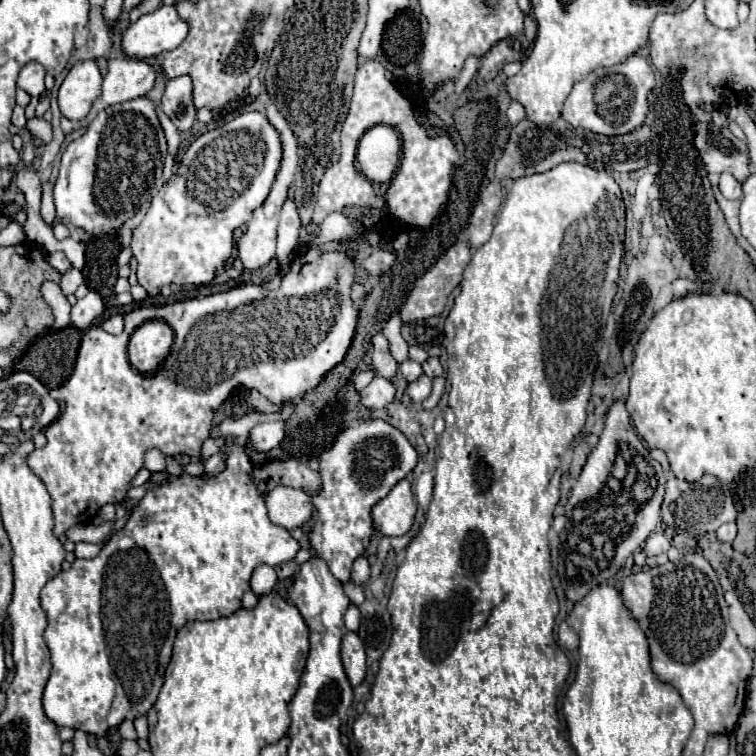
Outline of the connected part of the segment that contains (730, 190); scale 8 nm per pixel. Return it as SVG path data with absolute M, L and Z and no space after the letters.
M721 173L719 179L719 191L723 193L725 199L739 199L743 195L741 183L731 175L731 173Z

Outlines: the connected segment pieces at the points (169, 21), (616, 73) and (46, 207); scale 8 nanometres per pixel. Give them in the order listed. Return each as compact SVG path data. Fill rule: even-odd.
M163 5L155 13L147 13L137 23L131 23L121 35L121 47L127 57L151 59L179 47L187 33L189 25L179 19L175 5Z
M631 55L631 57L625 59L625 63L619 63L619 65L613 65L613 67L603 67L603 69L595 69L583 81L575 83L573 91L565 99L563 117L573 127L585 127L585 129L591 129L593 133L601 133L601 135L631 133L633 129L643 125L643 121L645 121L647 113L649 113L649 93L653 91L653 87L655 87L655 75L653 75L653 69L651 69L649 61L645 57L641 57L641 55Z
M43 181L43 197L41 197L41 219L47 223L47 227L53 227L55 223L55 205L53 205L53 183Z

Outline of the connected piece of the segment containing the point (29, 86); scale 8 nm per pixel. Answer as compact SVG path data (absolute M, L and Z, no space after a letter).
M31 61L31 63L27 63L27 65L19 71L17 87L25 89L31 97L41 97L41 95L45 93L43 77L45 77L45 69L43 69L43 65L37 63L37 61Z

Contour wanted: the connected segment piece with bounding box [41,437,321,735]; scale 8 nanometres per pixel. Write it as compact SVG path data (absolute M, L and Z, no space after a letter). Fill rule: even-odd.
M225 437L225 443L221 445L221 453L225 457L225 471L217 473L217 475L189 475L185 471L181 471L179 477L169 479L167 473L153 473L151 481L155 483L155 487L151 491L145 493L145 497L139 501L139 505L131 511L127 523L123 529L115 531L111 535L111 539L105 543L105 547L101 549L101 553L93 559L75 559L73 567L69 571L59 571L55 577L51 577L51 581L47 581L47 585L41 589L41 607L47 613L47 627L45 627L45 643L49 647L51 653L51 675L43 693L43 707L47 717L63 727L71 727L71 729L83 729L85 733L93 733L93 735L107 735L113 727L121 725L125 719L135 719L139 715L147 715L147 711L153 707L159 689L163 685L163 677L165 677L165 669L167 663L171 659L171 651L173 651L173 639L177 635L177 629L181 629L187 621L205 621L205 619L219 619L219 617L229 617L231 613L241 609L241 599L245 595L245 591L249 591L249 579L251 573L257 565L269 563L269 567L277 567L281 563L287 563L295 557L295 553L299 551L299 543L291 537L291 533L283 527L277 527L271 523L271 519L267 517L267 507L265 507L265 497L269 493L269 479L271 475L279 475L279 483L293 487L293 489L301 489L309 495L319 493L321 489L321 477L317 471L311 471L307 467L307 463L297 461L297 459L271 459L265 465L253 465L249 455L245 453L245 445L237 445L233 437Z

